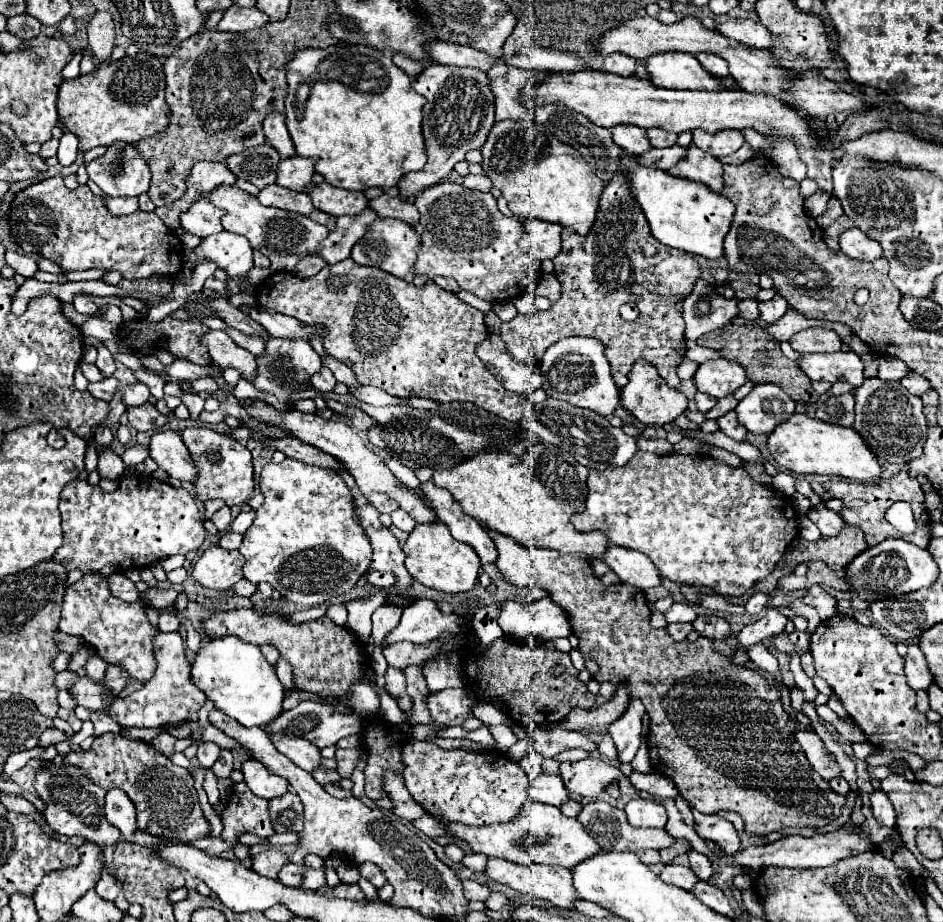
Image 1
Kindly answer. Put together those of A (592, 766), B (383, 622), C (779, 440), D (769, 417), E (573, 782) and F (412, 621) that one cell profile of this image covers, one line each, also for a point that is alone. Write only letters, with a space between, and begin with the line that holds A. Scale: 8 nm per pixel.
A E
B
C
D
F

